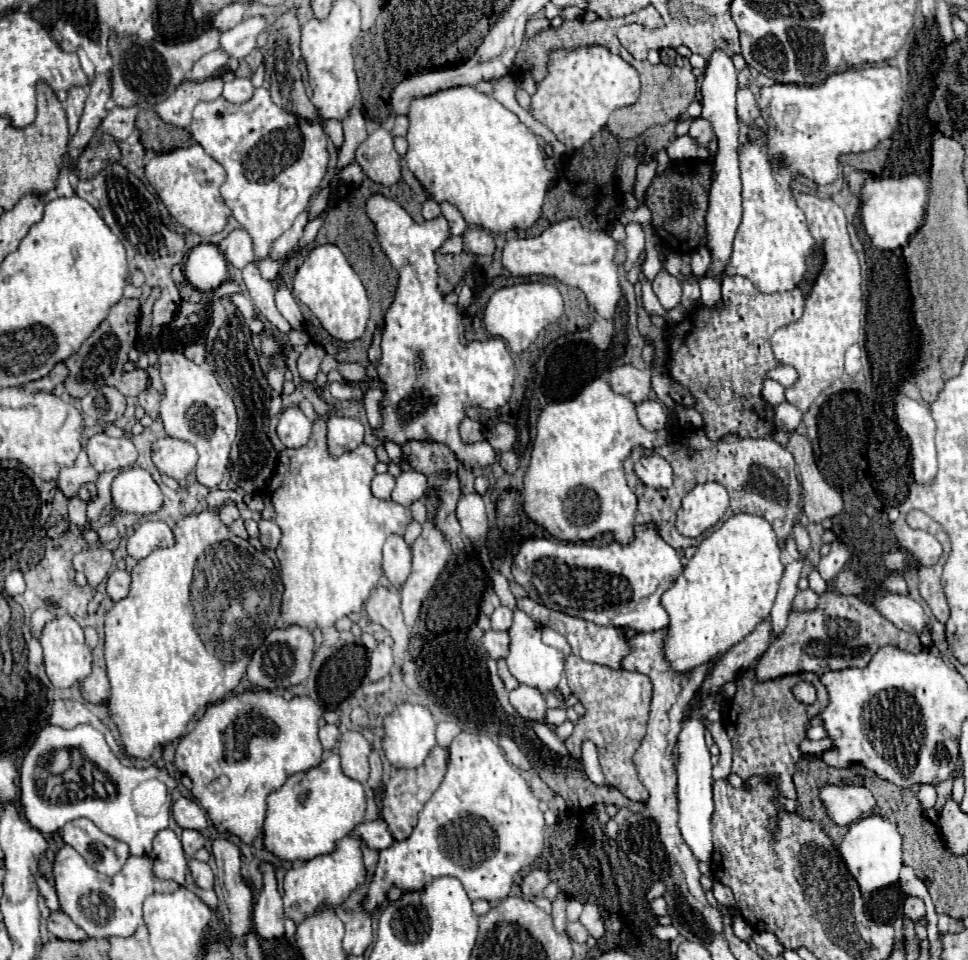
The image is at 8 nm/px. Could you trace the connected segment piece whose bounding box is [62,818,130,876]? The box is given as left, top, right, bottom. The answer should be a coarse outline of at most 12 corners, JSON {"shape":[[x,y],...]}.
{"shape":[[72,820],[62,838],[92,868],[116,874],[128,846],[90,820]]}

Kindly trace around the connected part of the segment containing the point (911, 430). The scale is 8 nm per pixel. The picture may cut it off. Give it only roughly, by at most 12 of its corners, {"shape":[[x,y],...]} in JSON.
{"shape":[[894,396],[894,416],[912,442],[916,484],[936,478],[930,410]]}

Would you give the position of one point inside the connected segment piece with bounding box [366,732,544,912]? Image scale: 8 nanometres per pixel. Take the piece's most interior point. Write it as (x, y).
(483, 825)

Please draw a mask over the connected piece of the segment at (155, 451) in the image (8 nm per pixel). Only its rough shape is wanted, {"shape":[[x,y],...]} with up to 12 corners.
{"shape":[[178,438],[152,444],[156,468],[176,480],[194,472],[196,448]]}

